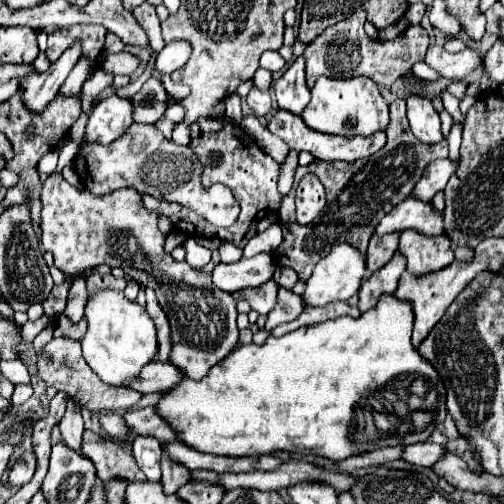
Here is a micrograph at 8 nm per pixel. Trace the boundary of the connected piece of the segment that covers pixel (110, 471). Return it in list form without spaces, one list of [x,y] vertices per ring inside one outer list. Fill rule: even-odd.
[[[84,431],[82,451],[96,465],[98,477],[104,483],[110,479],[124,479],[128,483],[146,481],[144,473],[138,469],[134,457],[126,449],[108,441],[106,437],[102,437],[98,433]]]

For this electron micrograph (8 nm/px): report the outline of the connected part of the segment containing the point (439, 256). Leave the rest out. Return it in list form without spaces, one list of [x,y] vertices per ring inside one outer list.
[[[402,231],[398,253],[406,257],[406,269],[420,277],[430,271],[440,271],[454,261],[450,239],[446,235],[424,237],[416,231]]]

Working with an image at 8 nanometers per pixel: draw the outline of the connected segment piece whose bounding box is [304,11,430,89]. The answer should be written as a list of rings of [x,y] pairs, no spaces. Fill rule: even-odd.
[[[356,11],[348,19],[336,25],[330,25],[316,41],[312,41],[312,45],[306,47],[304,51],[306,83],[310,89],[314,87],[320,75],[334,77],[334,79],[350,79],[350,77],[366,75],[378,85],[384,83],[386,87],[392,87],[392,83],[396,79],[402,79],[416,61],[424,59],[428,45],[430,45],[430,37],[426,29],[422,29],[422,25],[408,27],[394,41],[372,41],[364,33],[364,21],[366,21],[366,13]]]

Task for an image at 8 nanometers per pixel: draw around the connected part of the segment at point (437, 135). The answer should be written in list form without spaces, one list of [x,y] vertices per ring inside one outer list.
[[[412,93],[406,99],[406,107],[408,107],[408,121],[412,127],[412,133],[422,143],[432,145],[432,143],[438,143],[444,139],[442,131],[440,131],[440,117],[428,97],[424,97],[420,93]]]

